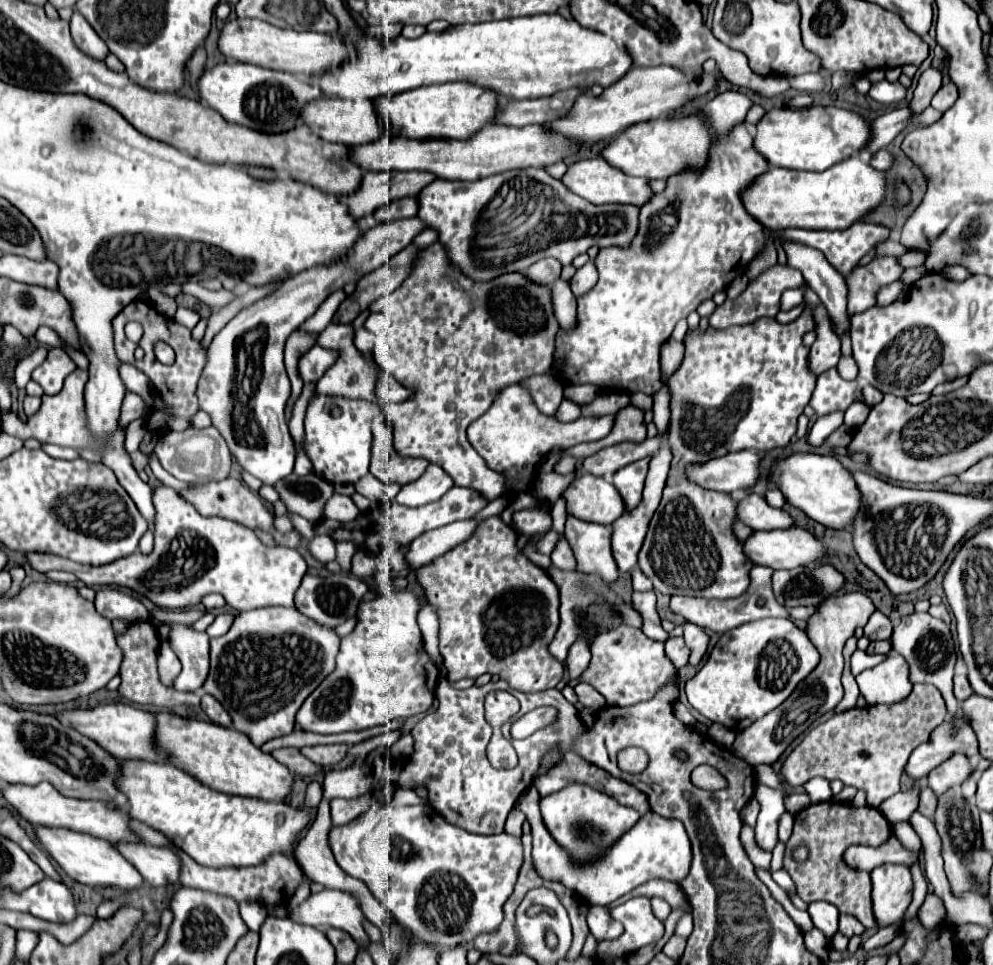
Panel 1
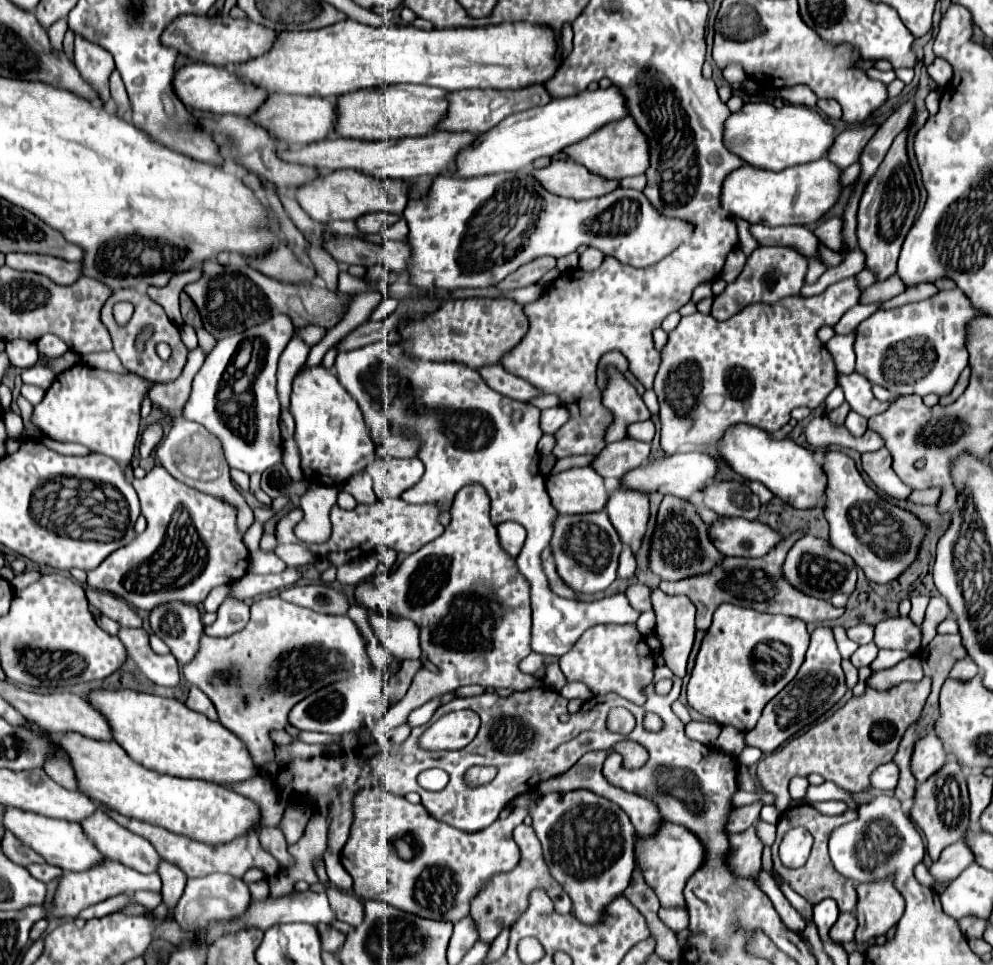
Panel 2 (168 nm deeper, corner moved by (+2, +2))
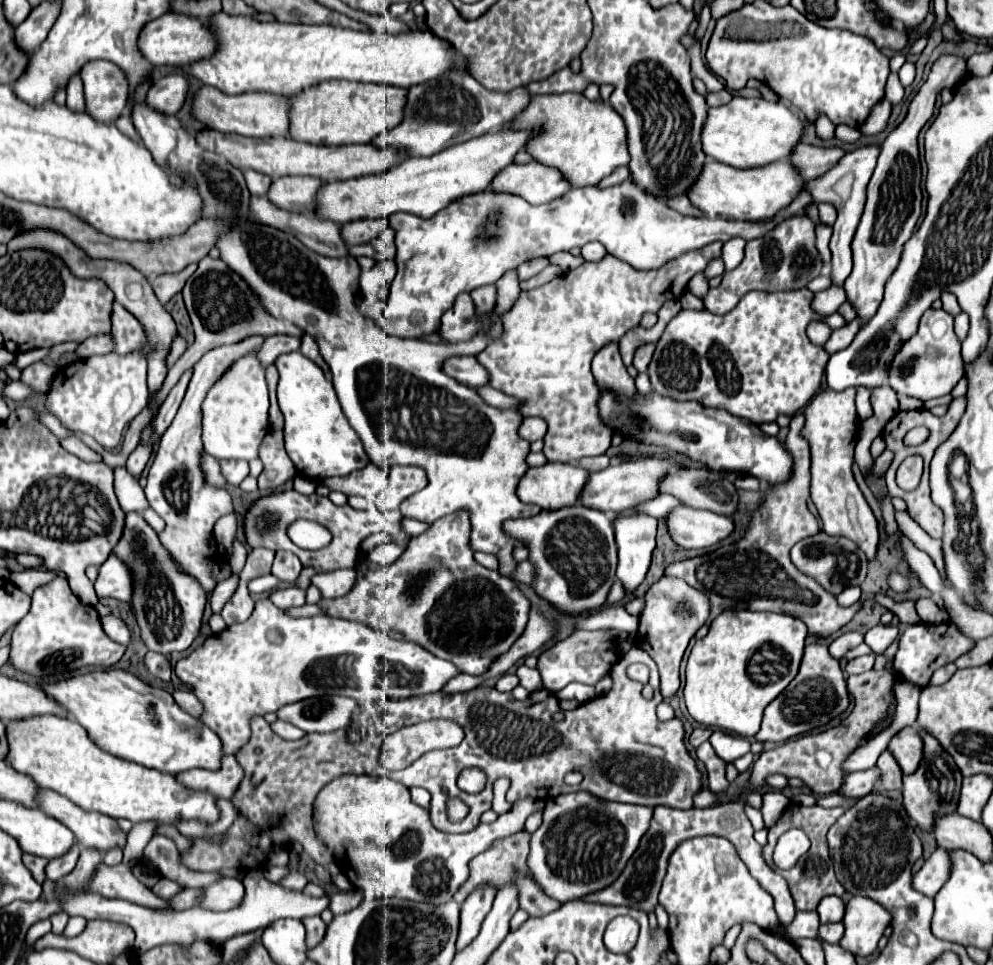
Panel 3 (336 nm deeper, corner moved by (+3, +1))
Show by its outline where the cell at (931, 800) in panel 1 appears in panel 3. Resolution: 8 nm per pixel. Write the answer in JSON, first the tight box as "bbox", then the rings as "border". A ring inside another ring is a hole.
{"bbox":[877,750,903,790],"border":[[[889,750],[881,752],[881,756],[877,760],[877,766],[881,768],[881,786],[885,790],[901,790],[903,788],[903,784],[901,784],[903,772],[901,772],[895,756]]]}

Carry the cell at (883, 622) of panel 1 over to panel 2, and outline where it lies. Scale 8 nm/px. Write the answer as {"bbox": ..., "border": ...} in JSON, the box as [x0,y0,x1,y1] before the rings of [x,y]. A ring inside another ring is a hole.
{"bbox":[846,625,874,645],"border":[[[858,625],[858,627],[850,627],[848,631],[846,631],[846,635],[848,635],[848,639],[850,641],[854,641],[854,643],[858,643],[858,645],[866,645],[866,643],[870,643],[872,641],[872,637],[874,637],[874,627],[870,627],[870,625]]]}

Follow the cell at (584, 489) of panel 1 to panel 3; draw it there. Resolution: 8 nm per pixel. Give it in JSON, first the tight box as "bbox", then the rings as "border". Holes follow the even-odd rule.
{"bbox":[517,462,589,510],"border":[[[547,462],[539,468],[529,468],[521,478],[517,496],[527,504],[537,504],[543,510],[559,510],[575,506],[589,482],[589,472],[573,466]]]}

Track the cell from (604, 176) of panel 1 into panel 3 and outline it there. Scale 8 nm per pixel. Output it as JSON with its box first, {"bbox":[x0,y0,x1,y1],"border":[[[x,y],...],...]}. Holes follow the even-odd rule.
{"bbox":[491,162,573,204],"border":[[[529,162],[529,164],[509,164],[503,168],[501,174],[491,182],[493,190],[497,192],[509,192],[517,194],[531,204],[545,204],[551,200],[561,198],[565,192],[573,190],[569,180],[561,176],[561,172],[539,164],[539,162]]]}

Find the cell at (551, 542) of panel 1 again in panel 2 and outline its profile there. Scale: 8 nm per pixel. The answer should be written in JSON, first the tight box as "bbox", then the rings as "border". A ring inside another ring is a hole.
{"bbox":[498,521,526,557],"border":[[[506,521],[506,523],[500,523],[498,525],[498,539],[500,539],[500,547],[502,551],[506,551],[506,555],[510,557],[516,557],[518,549],[522,549],[522,541],[526,539],[526,531],[522,525],[518,523],[512,523],[512,521]]]}

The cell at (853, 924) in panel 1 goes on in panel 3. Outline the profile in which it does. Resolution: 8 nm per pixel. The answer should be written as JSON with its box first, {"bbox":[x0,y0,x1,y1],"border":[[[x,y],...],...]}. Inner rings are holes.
{"bbox":[819,922,845,944],"border":[[[835,922],[835,924],[821,924],[821,926],[819,926],[819,936],[821,936],[823,940],[831,942],[831,944],[837,944],[837,942],[841,940],[843,932],[845,932],[843,922]]]}

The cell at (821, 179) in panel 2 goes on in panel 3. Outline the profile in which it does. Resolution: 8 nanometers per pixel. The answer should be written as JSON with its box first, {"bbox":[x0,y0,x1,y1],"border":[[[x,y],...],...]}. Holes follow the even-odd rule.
{"bbox":[689,160,805,220],"border":[[[707,160],[697,184],[689,190],[689,200],[693,206],[703,210],[709,218],[729,218],[729,220],[771,220],[781,210],[785,210],[803,190],[805,180],[799,176],[799,168],[789,160],[779,160],[777,164],[767,164],[765,168],[729,168],[729,164],[719,164],[717,160]]]}

